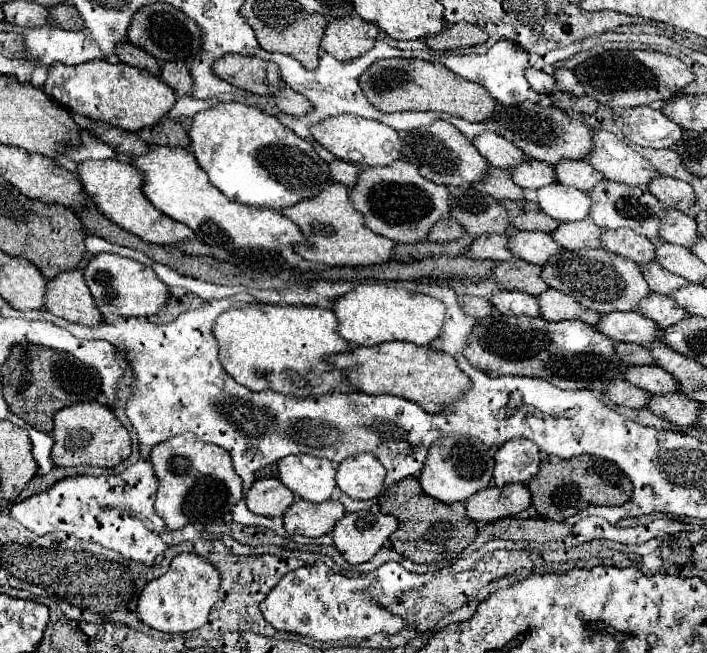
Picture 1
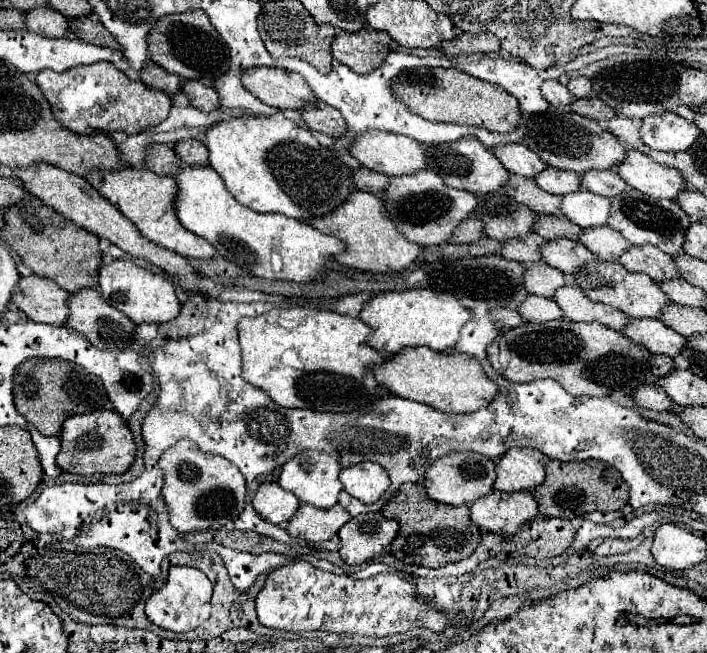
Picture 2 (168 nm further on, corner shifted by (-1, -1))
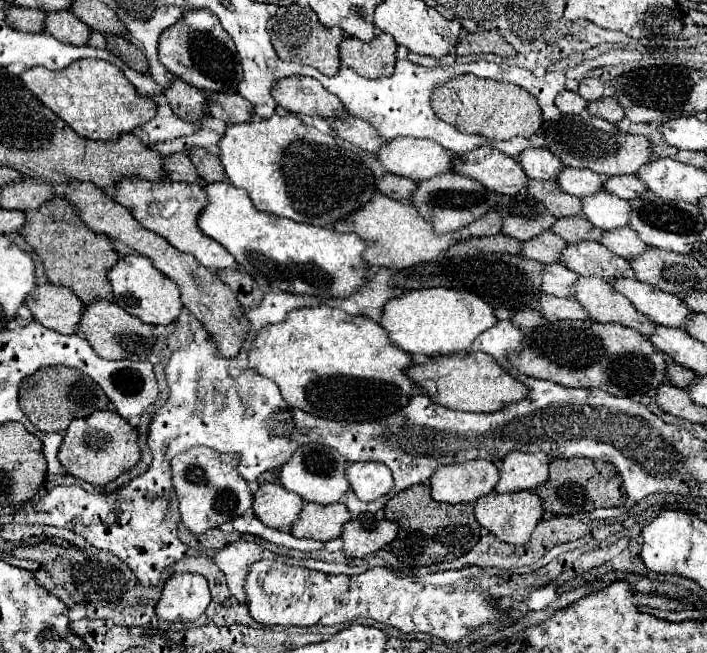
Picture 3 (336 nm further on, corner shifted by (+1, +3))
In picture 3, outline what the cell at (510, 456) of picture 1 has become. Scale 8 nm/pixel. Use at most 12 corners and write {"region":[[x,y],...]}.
{"region":[[513,450],[497,492],[533,490],[547,480],[549,458]]}

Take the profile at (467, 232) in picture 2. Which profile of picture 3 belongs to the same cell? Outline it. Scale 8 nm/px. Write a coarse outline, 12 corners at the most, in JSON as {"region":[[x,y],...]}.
{"region":[[487,212],[463,228],[465,236],[493,236],[501,216]]}

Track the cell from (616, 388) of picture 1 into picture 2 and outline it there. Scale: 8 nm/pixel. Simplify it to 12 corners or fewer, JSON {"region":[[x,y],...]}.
{"region":[[639,386],[633,394],[641,408],[677,410],[661,386]]}

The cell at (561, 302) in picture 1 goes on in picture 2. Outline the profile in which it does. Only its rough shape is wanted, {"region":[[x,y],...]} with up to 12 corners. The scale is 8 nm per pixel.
{"region":[[579,286],[559,288],[553,300],[565,318],[623,330],[631,318],[589,300]]}

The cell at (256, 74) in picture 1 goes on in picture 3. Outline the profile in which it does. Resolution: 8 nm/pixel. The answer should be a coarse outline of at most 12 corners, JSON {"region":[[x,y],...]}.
{"region":[[277,80],[273,98],[295,114],[335,118],[345,108],[319,80]]}

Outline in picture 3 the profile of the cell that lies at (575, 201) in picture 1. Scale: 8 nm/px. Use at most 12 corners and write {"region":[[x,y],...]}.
{"region":[[583,196],[583,216],[601,230],[627,226],[629,202]]}

